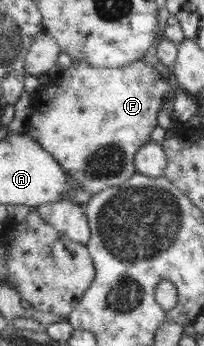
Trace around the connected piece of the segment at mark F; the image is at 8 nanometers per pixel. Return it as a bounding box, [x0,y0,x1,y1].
[24,58,177,195]

